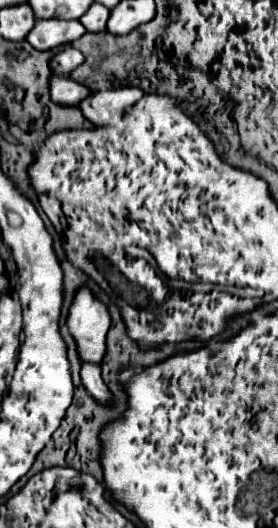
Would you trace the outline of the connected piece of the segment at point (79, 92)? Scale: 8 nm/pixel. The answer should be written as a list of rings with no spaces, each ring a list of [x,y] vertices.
[[[53,76],[51,78],[51,100],[63,106],[79,106],[91,90],[71,78],[65,76]]]

